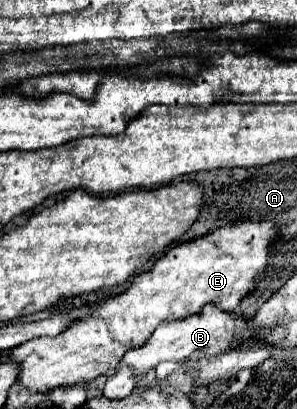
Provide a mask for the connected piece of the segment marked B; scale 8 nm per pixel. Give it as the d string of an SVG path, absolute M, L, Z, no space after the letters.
M207 304L195 316L159 324L157 330L147 338L147 342L143 346L131 348L131 352L125 352L119 366L131 368L133 376L143 376L143 374L147 374L147 370L155 368L159 362L165 362L165 360L213 358L217 354L223 354L227 348L231 348L237 342L237 334L239 334L239 316L225 312L225 310L217 308L215 304Z

